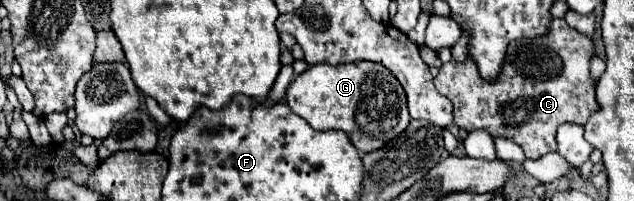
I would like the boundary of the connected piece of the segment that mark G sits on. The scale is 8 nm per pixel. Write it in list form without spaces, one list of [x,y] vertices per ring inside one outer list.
[[[355,61],[337,67],[311,65],[287,87],[285,101],[313,129],[345,131],[361,153],[381,149],[387,141],[403,133],[411,121],[401,83],[383,65],[371,61]]]

